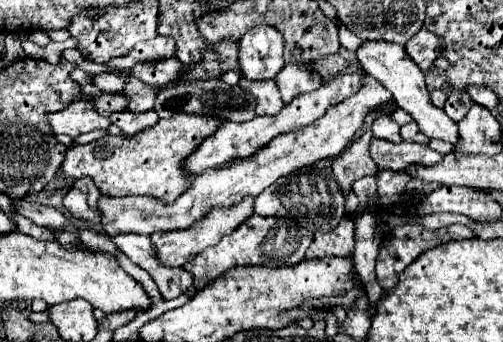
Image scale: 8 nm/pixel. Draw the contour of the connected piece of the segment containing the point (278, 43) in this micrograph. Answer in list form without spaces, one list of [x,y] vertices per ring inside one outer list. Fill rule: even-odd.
[[[274,26],[250,28],[240,40],[240,70],[248,80],[274,78],[284,68],[284,36]]]

